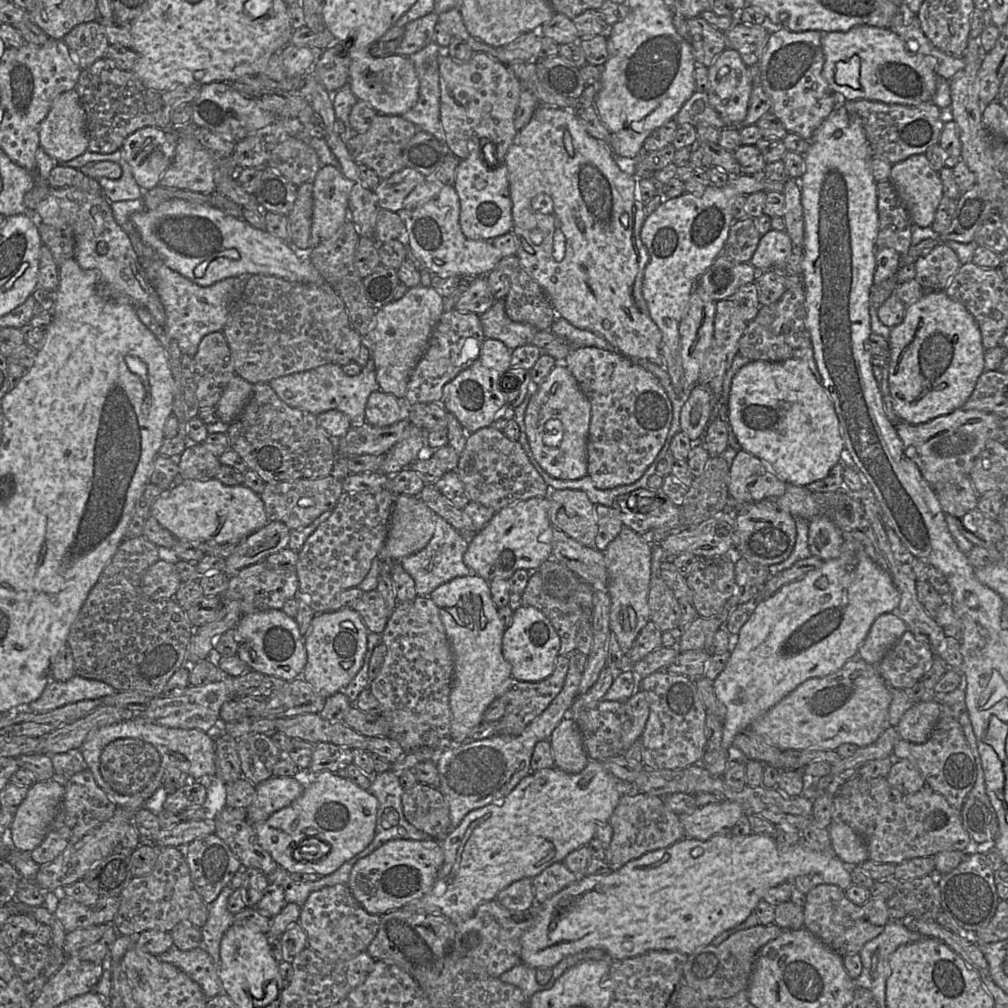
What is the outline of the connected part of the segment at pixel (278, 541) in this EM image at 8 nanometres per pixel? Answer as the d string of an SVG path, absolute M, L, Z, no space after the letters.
M269 521L264 527L246 537L238 543L234 552L225 559L226 566L224 573L232 576L242 568L265 561L265 559L274 553L288 548L291 530L280 521Z

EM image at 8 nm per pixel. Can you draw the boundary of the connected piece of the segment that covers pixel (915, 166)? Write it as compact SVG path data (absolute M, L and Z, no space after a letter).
M915 154L891 167L890 181L919 227L931 226L937 207L943 197L939 176L930 166L925 154Z

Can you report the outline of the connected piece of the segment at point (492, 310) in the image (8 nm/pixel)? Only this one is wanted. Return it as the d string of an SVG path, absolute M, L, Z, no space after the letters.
M499 299L483 314L479 315L486 338L502 341L509 350L530 344L538 331L528 323L511 320L505 312L505 300Z

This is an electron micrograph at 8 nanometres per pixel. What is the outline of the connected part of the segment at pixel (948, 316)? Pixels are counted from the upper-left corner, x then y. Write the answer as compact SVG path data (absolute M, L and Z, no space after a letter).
M925 291L922 297L916 302L906 307L903 321L892 327L890 330L889 342L889 390L892 397L893 409L898 418L905 423L918 425L928 422L936 417L947 415L956 409L960 409L972 394L978 377L985 371L984 355L981 332L979 326L972 314L965 306L957 301L952 300L944 291Z

